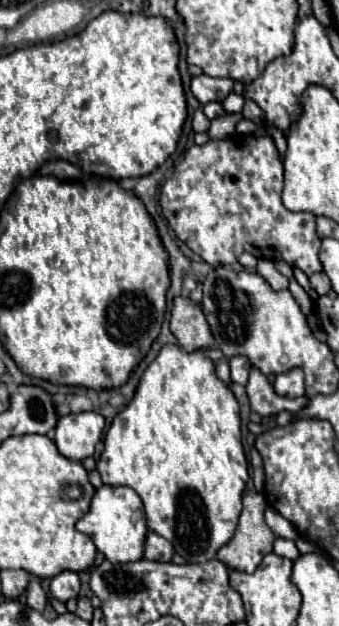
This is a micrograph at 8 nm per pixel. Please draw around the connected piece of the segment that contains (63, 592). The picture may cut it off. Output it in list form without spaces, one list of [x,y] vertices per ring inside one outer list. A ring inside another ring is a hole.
[[[62,571],[56,577],[52,577],[50,593],[52,593],[52,597],[56,597],[62,603],[66,603],[68,599],[76,599],[78,593],[80,593],[78,573],[74,573],[74,571]]]

